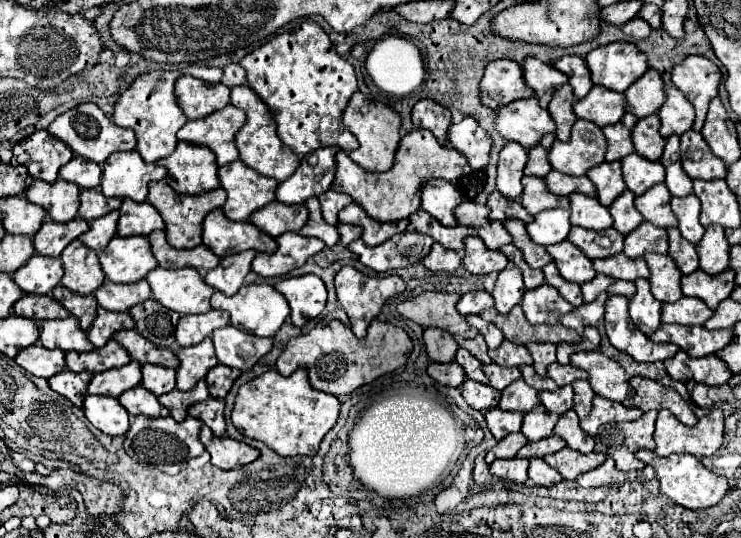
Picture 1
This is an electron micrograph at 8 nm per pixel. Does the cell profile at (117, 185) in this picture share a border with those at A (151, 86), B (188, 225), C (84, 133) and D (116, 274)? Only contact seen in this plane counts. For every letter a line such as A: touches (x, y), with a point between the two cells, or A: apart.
A: touches (142, 158)
B: touches (149, 185)
C: touches (118, 151)
D: apart

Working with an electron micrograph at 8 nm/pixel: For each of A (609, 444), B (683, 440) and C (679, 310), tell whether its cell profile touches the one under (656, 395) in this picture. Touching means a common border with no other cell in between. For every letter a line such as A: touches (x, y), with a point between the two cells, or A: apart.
A: touches (651, 410)
B: touches (677, 418)
C: apart

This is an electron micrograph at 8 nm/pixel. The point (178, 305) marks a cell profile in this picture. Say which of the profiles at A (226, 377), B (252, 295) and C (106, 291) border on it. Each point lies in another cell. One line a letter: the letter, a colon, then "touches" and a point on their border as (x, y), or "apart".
A: apart
B: touches (210, 299)
C: touches (150, 286)

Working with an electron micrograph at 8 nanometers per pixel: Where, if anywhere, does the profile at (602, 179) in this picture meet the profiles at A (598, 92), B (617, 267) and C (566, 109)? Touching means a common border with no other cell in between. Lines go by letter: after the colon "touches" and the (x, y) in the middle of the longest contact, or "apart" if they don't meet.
A: apart
B: apart
C: apart

